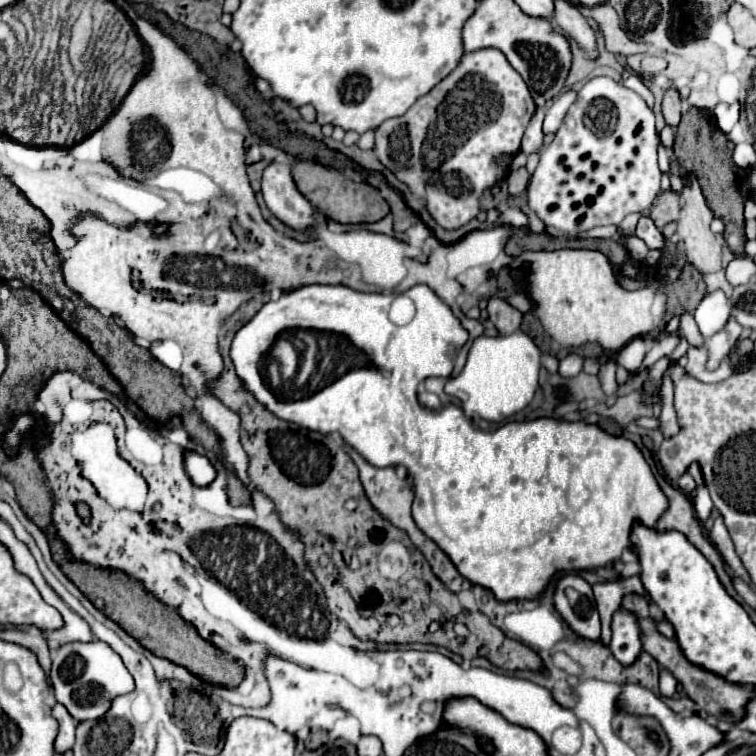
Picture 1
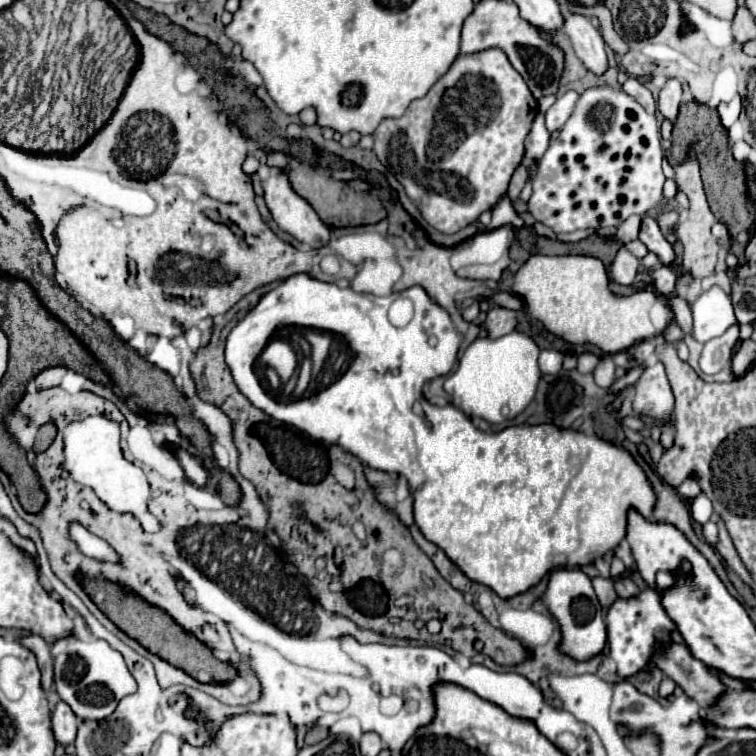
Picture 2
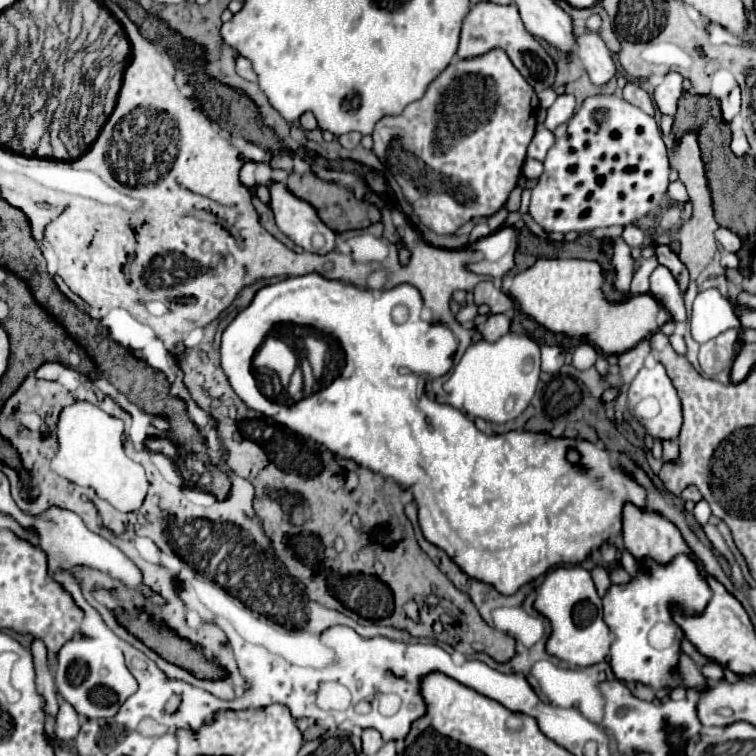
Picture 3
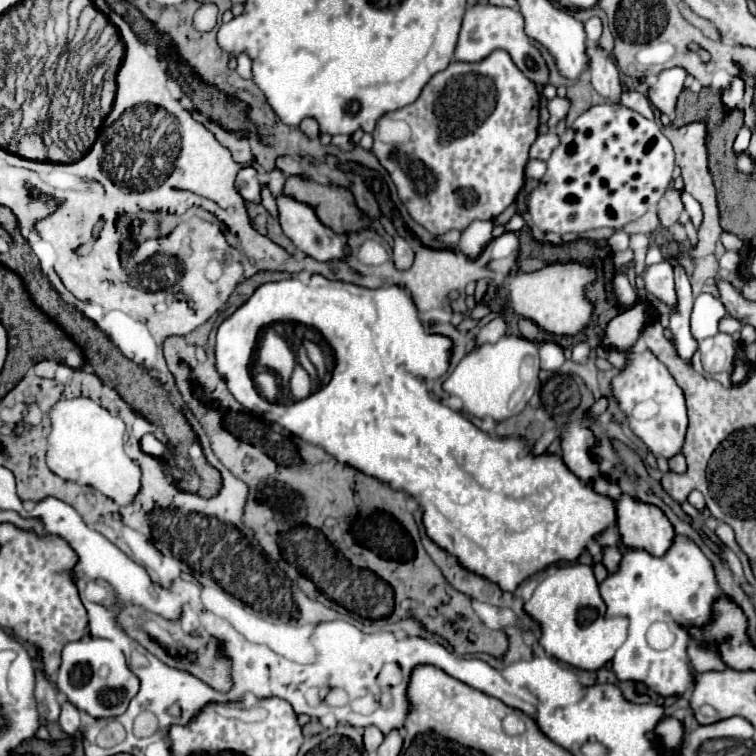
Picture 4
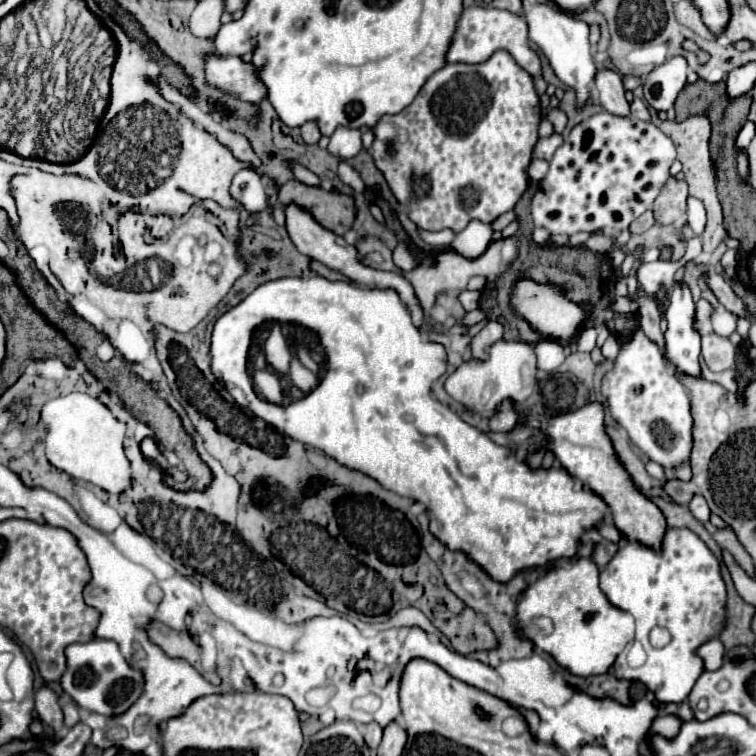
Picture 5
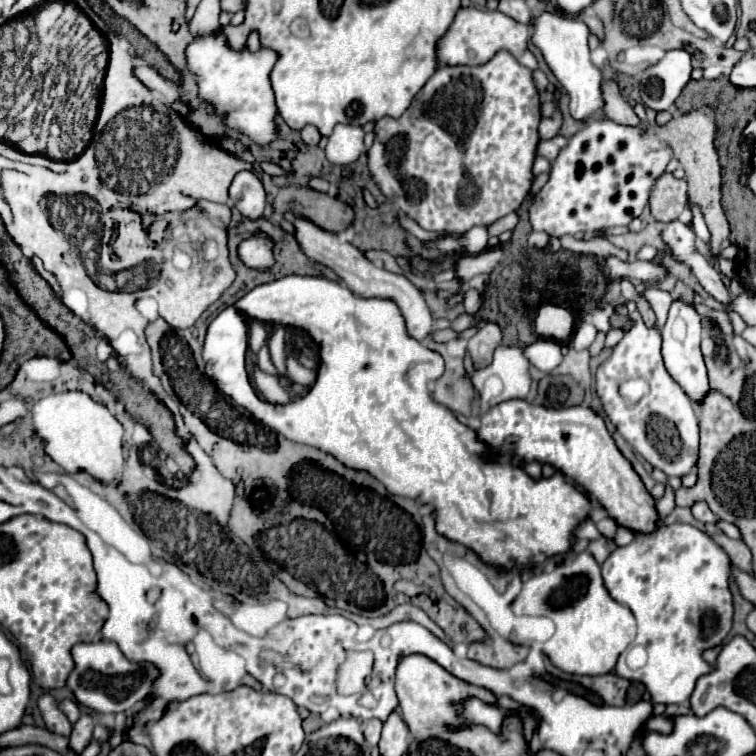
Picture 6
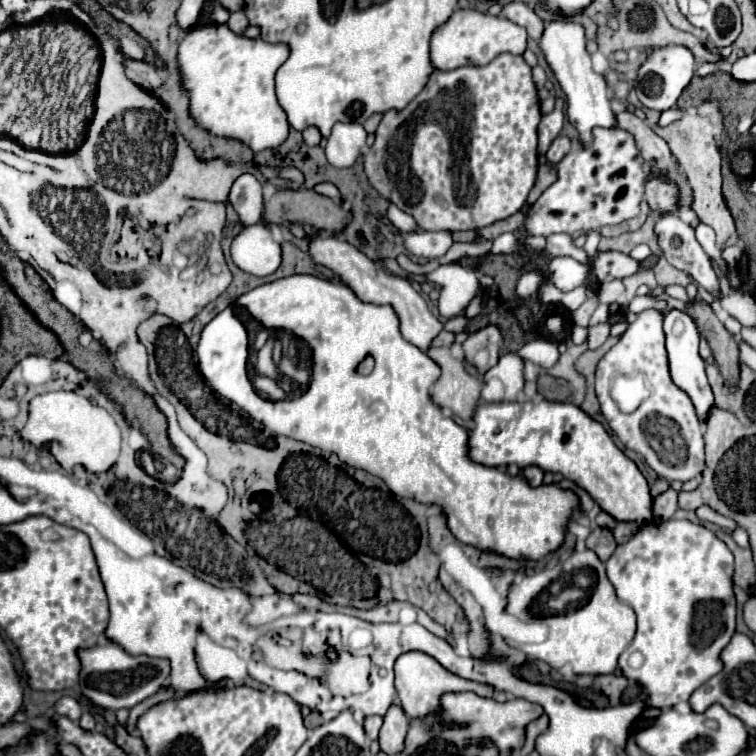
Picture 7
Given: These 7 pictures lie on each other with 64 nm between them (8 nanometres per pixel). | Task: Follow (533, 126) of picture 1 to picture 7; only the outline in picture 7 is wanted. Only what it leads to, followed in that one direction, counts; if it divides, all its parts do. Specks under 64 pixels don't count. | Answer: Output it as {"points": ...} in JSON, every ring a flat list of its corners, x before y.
{"points":[[558,136,558,138,552,140,552,144,546,152,546,158,548,158,550,164,558,164,568,150,570,150,570,140,566,136]]}

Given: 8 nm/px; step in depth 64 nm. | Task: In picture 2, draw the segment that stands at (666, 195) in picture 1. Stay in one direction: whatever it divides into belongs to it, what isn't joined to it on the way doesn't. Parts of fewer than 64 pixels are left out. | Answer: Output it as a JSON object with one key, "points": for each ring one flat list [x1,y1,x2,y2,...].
{"points":[[676,210,660,212,660,214,656,216,656,220,658,220,658,224,660,224,660,228,662,228,664,232,670,232,670,228,672,228,672,226,674,226,674,222,676,222,676,218,678,218]]}

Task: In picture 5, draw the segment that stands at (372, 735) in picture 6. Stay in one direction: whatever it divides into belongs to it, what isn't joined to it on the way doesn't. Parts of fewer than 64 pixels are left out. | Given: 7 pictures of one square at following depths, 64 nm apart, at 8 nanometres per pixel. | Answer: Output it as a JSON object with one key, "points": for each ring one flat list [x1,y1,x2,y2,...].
{"points":[[370,722,364,726,364,740,370,750,376,750,380,740,382,740,382,728,376,722]]}

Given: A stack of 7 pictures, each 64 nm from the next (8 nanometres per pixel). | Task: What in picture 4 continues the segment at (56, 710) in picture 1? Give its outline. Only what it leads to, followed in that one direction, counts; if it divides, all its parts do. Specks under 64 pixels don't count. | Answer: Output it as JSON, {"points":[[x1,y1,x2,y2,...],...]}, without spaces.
{"points":[[64,702,60,718,58,718,58,724,60,724,60,728,62,728,62,732,66,736,76,734,80,730,80,712,70,702]]}

